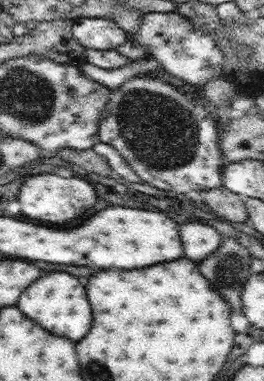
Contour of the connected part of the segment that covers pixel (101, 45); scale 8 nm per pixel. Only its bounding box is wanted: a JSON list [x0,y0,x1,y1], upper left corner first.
[72,19,130,50]

